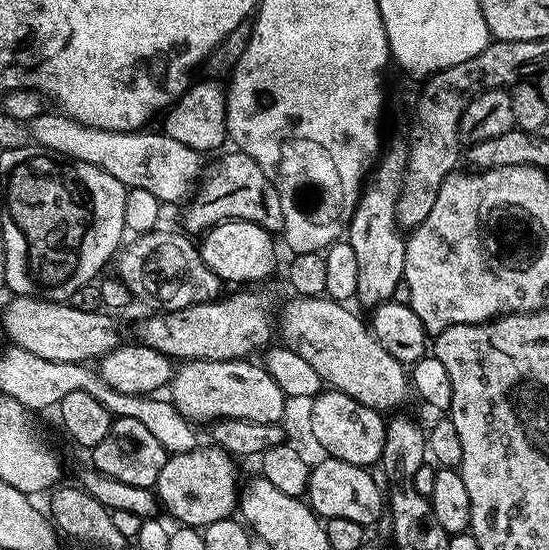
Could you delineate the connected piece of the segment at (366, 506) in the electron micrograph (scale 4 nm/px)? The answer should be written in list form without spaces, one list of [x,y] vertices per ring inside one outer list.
[[[327,458],[322,464],[315,465],[309,472],[309,484],[305,490],[307,502],[322,520],[343,517],[347,521],[355,521],[365,528],[372,528],[372,523],[383,519],[387,507],[387,499],[383,487],[373,480],[374,472],[367,467],[351,465],[347,461]]]

